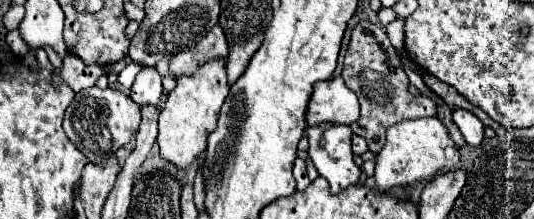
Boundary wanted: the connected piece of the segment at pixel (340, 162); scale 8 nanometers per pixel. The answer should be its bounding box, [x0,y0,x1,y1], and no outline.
[307,124,361,194]

